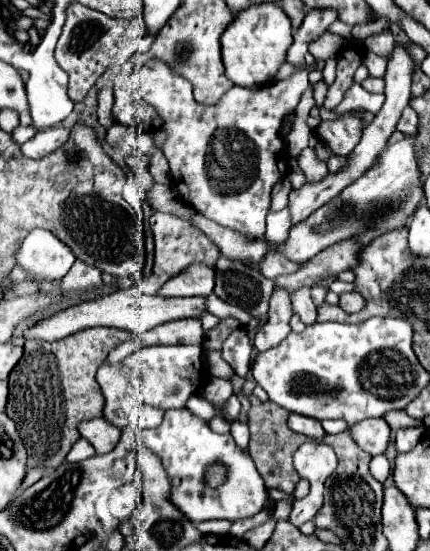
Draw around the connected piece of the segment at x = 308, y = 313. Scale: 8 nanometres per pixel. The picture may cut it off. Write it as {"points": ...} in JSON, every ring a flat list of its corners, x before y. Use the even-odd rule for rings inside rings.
{"points":[[298,288,298,292,290,294,290,302,292,302,292,310,300,316,300,320,304,324,314,324,316,322,316,306,312,302,310,296,310,288]]}

